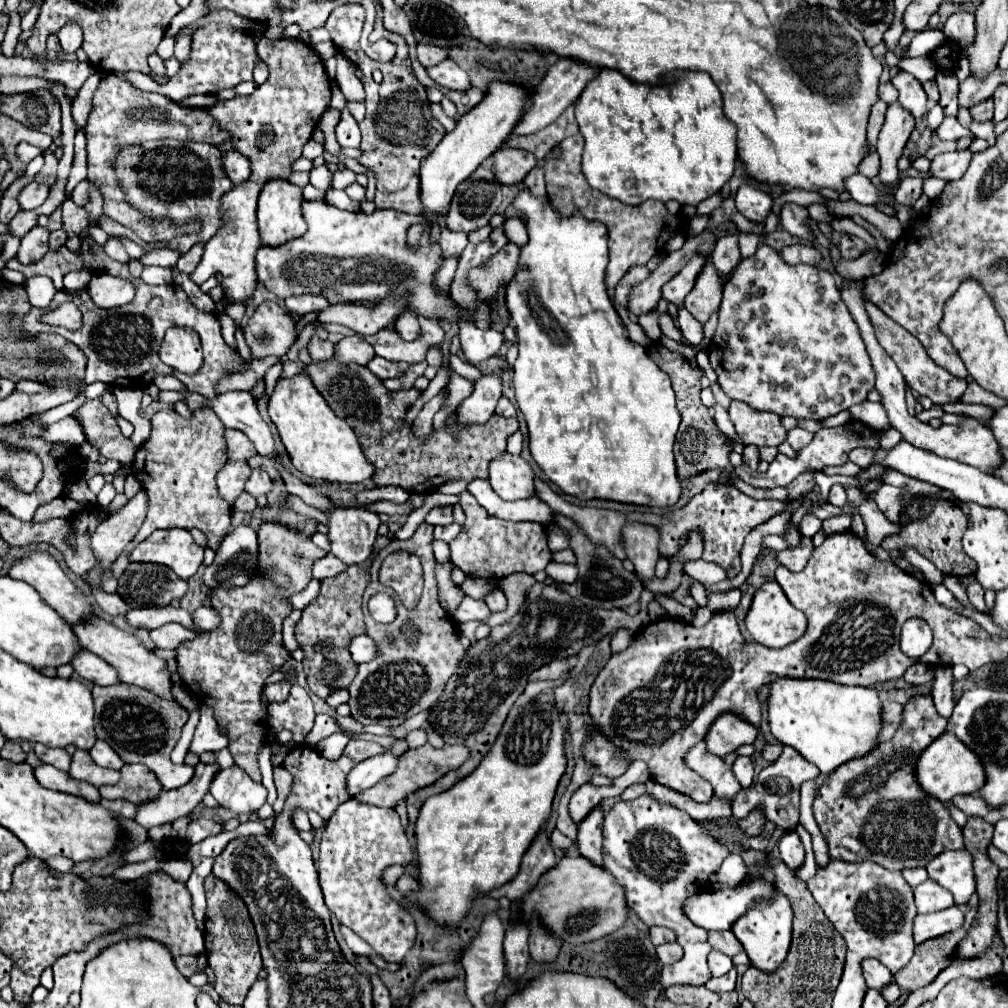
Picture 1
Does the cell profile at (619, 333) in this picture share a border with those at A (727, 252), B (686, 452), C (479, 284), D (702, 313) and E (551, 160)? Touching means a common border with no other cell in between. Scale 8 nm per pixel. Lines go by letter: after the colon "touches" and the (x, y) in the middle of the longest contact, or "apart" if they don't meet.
A: apart
B: touches (676, 406)
C: touches (518, 271)
D: apart
E: touches (588, 220)

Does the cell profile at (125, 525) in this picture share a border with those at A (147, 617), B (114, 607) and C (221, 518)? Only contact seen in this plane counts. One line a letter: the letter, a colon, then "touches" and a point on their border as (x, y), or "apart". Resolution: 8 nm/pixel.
A: apart
B: touches (108, 591)
C: touches (133, 536)

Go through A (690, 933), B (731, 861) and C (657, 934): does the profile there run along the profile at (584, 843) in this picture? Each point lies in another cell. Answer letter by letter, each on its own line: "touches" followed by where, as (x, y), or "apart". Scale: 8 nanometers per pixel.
A: touches (601, 841)
B: apart
C: apart

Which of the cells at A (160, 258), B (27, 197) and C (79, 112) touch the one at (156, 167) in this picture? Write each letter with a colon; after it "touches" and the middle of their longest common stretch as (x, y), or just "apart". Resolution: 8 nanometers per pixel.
A: touches (175, 250)
B: apart
C: apart

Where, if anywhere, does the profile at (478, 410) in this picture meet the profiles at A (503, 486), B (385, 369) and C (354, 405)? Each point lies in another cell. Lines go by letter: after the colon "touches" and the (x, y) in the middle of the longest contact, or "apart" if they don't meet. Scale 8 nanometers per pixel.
A: apart
B: apart
C: touches (473, 423)

